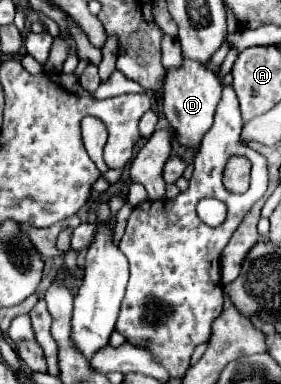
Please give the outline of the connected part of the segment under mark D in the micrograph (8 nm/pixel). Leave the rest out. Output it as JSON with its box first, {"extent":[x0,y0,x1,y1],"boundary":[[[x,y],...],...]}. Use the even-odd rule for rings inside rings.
{"extent":[164,59,222,149],"boundary":[[[184,59],[182,67],[168,69],[164,81],[164,117],[176,131],[176,141],[184,147],[198,149],[202,137],[212,127],[216,105],[220,103],[222,85],[208,65],[198,65],[196,61]]]}

